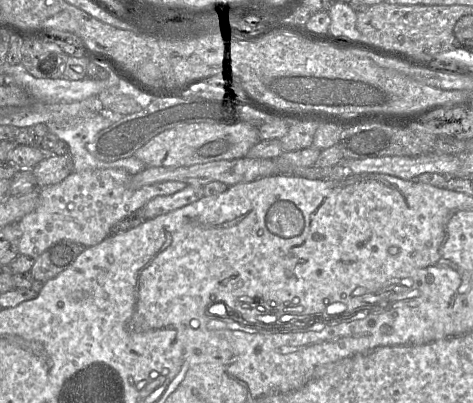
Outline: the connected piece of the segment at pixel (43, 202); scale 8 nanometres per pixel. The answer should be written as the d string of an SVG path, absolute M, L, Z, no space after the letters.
M98 169L72 172L61 182L41 187L36 208L20 219L22 236L18 243L21 255L36 259L53 244L69 240L83 247L102 242L121 220L140 210L153 198L174 194L187 184L166 181L139 189L129 187L130 175L122 169Z

